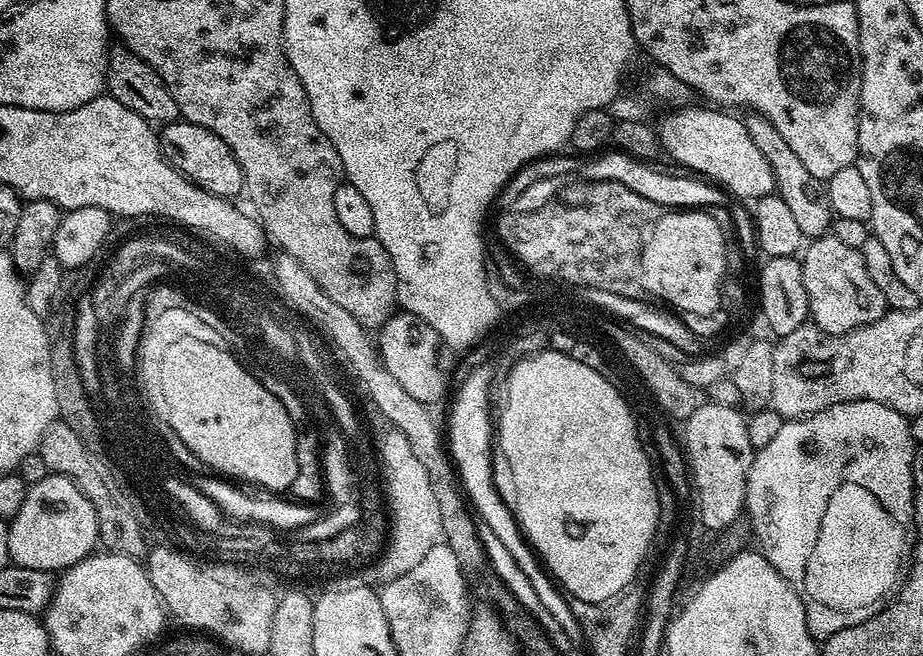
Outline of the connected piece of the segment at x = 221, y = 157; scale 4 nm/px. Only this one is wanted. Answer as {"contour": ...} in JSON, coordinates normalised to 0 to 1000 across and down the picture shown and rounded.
{"contour":[[[196,180],[186,184],[185,189],[177,191],[172,197],[171,206],[178,239],[207,280],[212,280],[228,296],[244,302],[256,302],[256,297],[264,293],[264,267],[262,253],[258,250],[258,241],[254,238],[249,223],[245,223],[245,216],[241,216],[241,210],[236,210],[236,204],[223,198],[223,192],[207,189],[206,184]]]}

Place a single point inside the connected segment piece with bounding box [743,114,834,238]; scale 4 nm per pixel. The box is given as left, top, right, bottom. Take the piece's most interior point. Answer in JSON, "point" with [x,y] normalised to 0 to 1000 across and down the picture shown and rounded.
{"point":[874,300]}

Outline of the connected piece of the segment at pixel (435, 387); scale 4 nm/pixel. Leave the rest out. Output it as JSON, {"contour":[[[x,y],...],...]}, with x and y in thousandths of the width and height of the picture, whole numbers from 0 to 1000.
{"contour":[[[430,474],[410,506],[412,550],[427,570],[427,578],[440,593],[440,601],[453,607],[453,613],[471,619],[485,598],[485,566],[490,555],[485,550],[486,532],[480,518],[457,485],[447,476]]]}

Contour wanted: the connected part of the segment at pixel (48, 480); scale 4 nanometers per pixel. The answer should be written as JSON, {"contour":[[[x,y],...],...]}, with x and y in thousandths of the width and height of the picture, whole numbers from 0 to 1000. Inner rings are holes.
{"contour":[[[53,723],[46,735],[34,739],[28,753],[28,765],[24,765],[24,777],[13,788],[9,802],[9,845],[12,858],[18,866],[46,869],[64,875],[72,866],[99,848],[106,829],[106,796],[102,784],[102,771],[98,771],[98,759],[89,753],[89,747],[79,732],[70,726]]]}

